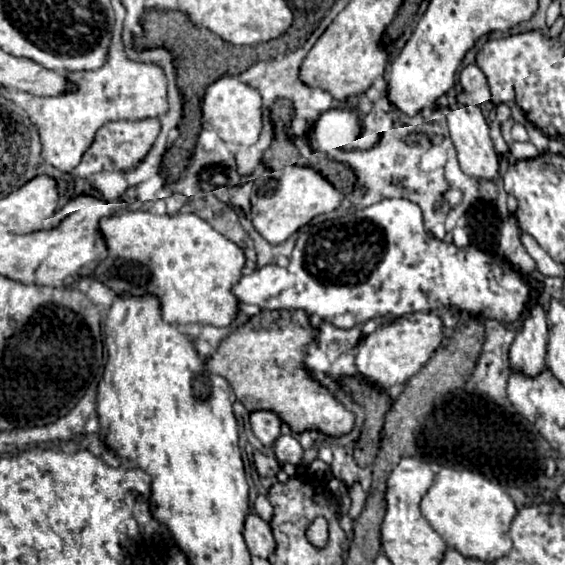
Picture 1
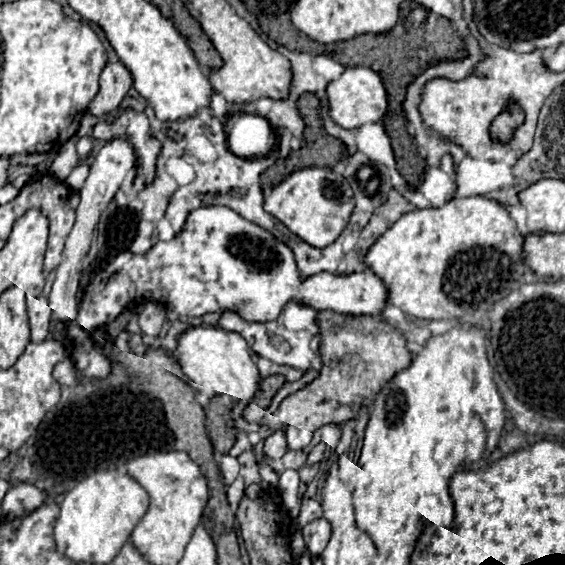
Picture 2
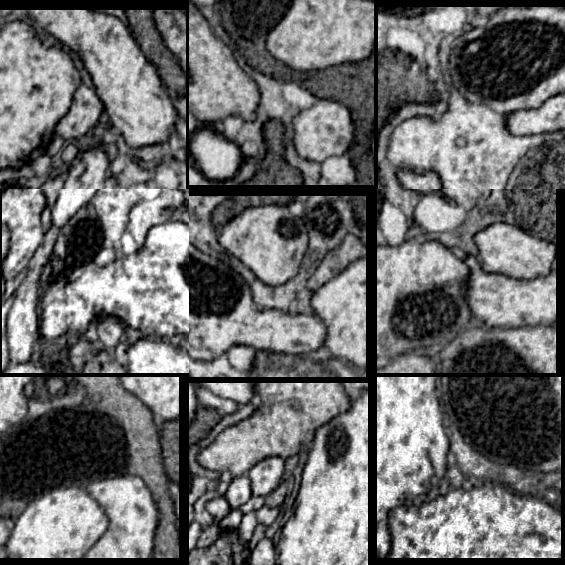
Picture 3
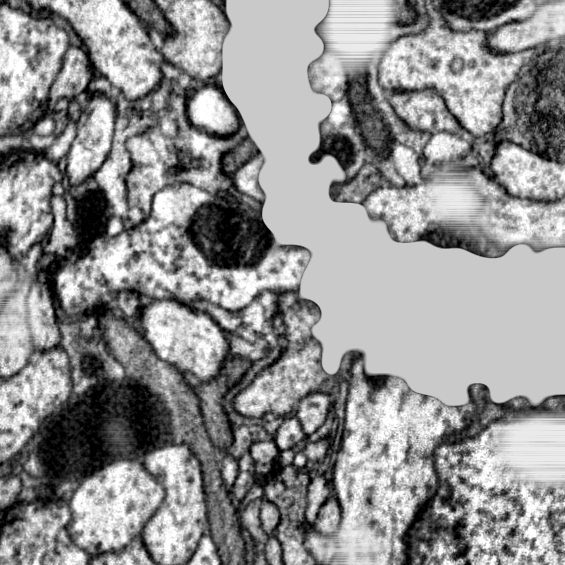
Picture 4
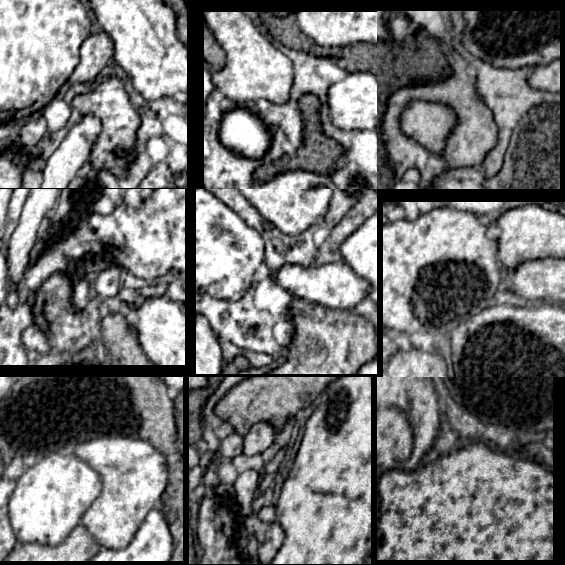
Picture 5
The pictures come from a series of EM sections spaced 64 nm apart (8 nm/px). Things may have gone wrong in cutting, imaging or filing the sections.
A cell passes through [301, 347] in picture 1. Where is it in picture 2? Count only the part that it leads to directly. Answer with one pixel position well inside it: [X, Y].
[357, 354]

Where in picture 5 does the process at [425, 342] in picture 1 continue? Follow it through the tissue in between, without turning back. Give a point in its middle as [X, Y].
[171, 334]

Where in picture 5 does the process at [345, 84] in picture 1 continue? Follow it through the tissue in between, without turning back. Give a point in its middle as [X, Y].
[253, 69]

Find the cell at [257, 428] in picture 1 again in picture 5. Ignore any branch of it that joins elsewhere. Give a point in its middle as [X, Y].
[259, 437]

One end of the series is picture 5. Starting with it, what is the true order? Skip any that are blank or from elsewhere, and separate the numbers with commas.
5, 2, 3, 4, 1

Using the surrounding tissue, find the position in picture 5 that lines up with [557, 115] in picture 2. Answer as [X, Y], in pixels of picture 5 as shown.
[527, 136]

